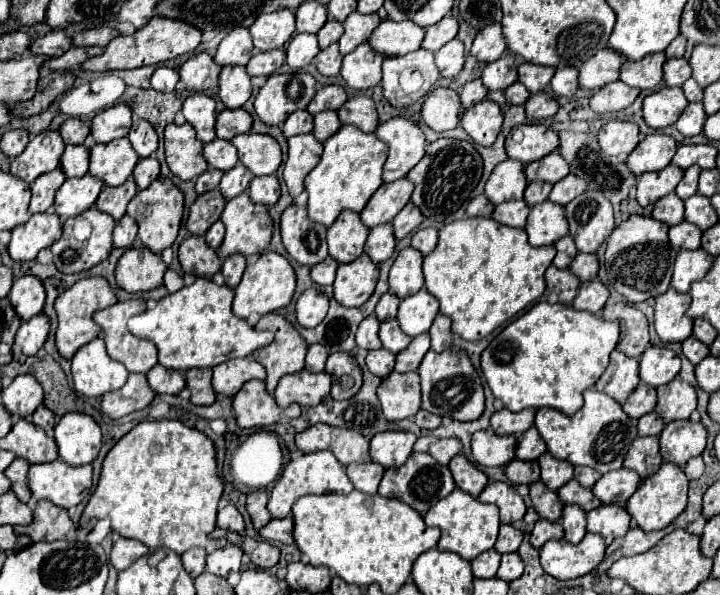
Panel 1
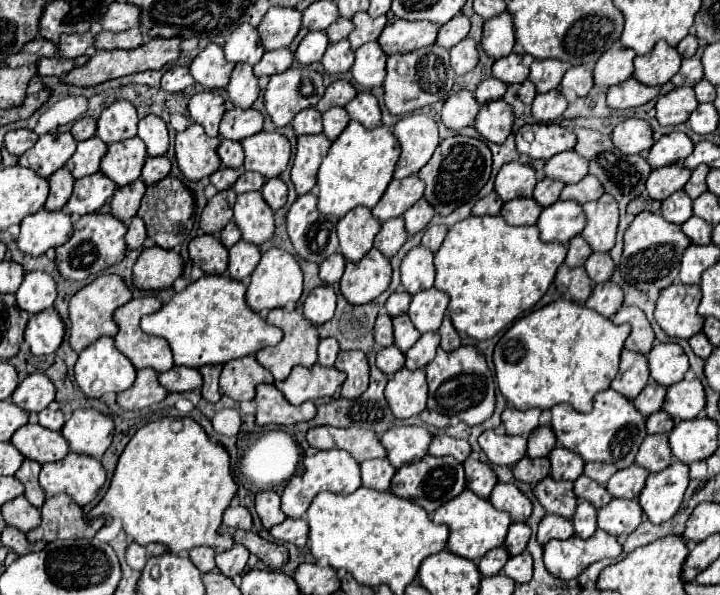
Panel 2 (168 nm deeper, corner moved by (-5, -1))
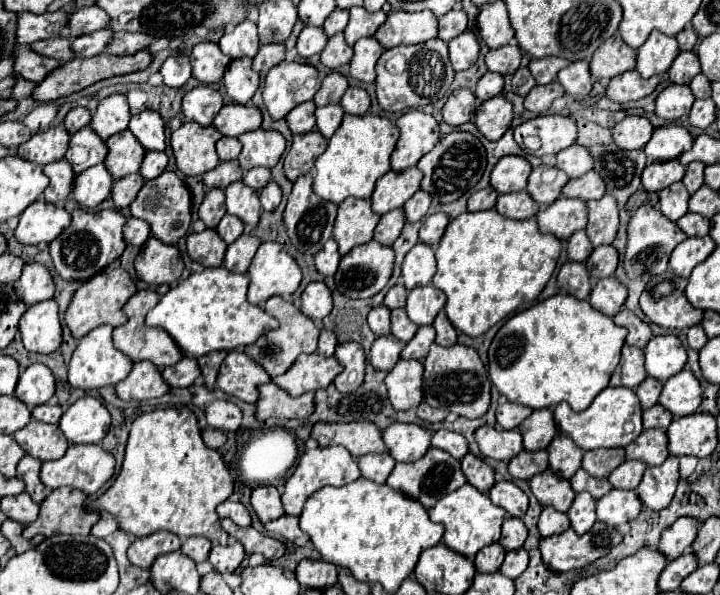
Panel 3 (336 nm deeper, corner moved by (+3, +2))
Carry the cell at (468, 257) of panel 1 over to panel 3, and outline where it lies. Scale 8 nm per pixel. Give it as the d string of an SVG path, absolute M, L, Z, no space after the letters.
M497 210L465 212L449 222L435 250L437 274L433 286L447 296L445 312L451 324L467 336L481 336L541 294L559 254L561 242L553 234L539 232L537 218L519 222L501 216Z

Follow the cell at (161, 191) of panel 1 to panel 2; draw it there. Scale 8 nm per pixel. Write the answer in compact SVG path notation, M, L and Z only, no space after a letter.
M165 177L159 183L147 187L137 215L145 221L147 237L151 237L155 245L163 249L173 249L179 247L193 229L193 207L193 195L185 187L185 183L177 177Z

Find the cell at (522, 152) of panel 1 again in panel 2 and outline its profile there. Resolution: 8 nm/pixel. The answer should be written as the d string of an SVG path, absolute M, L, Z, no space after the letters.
M535 123L521 128L516 134L516 147L519 153L531 159L551 159L553 155L573 149L575 133L561 127L559 123Z

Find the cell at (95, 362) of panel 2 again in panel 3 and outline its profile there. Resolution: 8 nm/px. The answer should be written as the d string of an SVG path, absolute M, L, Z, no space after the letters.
M103 324L79 340L79 346L75 348L73 358L69 362L69 384L71 386L85 388L85 390L87 388L103 388L103 386L113 386L127 378L133 362L127 354L123 354L121 350L117 350L113 346L111 334L113 334L113 326Z

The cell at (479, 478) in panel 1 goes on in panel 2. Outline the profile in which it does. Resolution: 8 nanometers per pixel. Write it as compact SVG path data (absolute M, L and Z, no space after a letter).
M471 457L463 463L463 467L465 467L467 489L471 489L475 495L479 495L483 499L489 499L495 483L497 483L493 469L477 459L471 459Z

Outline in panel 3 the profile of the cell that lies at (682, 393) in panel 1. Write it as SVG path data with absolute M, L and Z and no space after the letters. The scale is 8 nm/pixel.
M689 368L671 376L661 392L659 404L673 412L673 416L687 416L697 412L701 404L701 384Z

